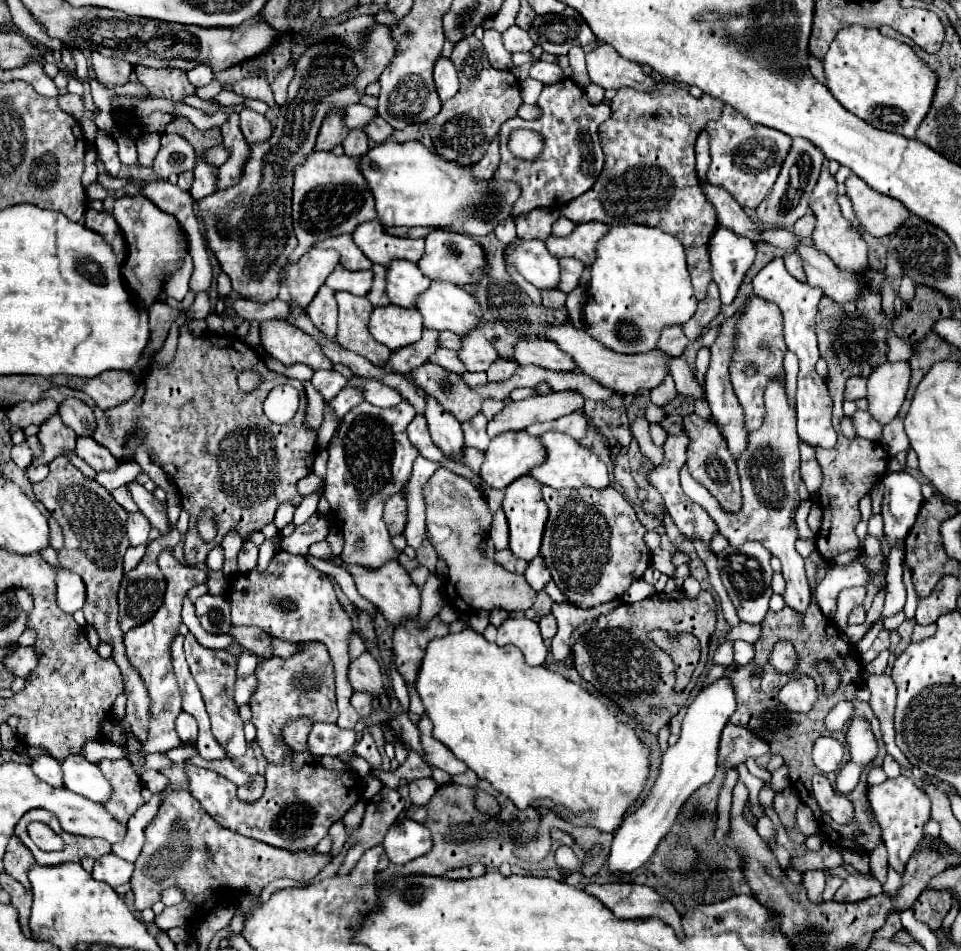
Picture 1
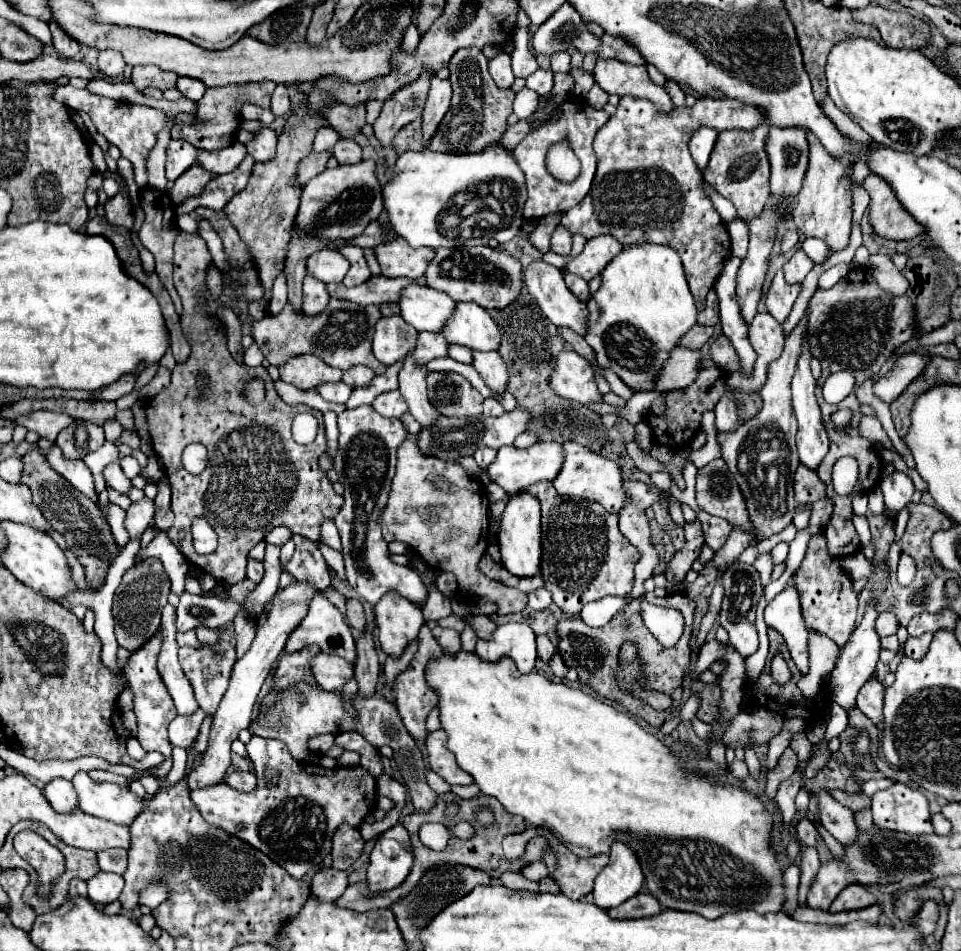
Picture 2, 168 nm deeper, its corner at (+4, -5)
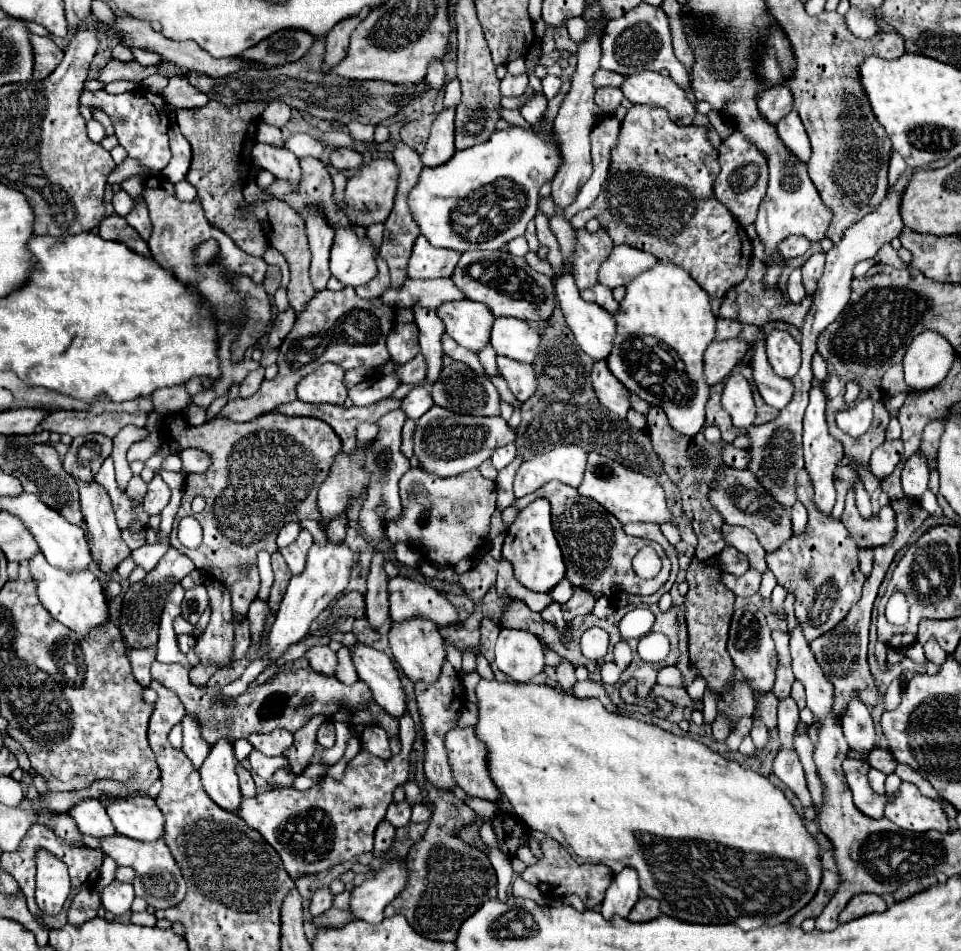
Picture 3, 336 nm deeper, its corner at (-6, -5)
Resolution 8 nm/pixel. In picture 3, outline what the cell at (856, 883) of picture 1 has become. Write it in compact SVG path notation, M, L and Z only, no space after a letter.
M858 893L858 895L854 895L854 899L850 899L846 909L842 911L840 923L848 923L852 919L858 919L858 917L874 913L874 911L886 911L884 899L874 893Z

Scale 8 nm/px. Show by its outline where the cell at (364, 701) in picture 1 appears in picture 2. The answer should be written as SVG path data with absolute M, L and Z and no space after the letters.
M368 629L362 631L360 637L356 639L356 651L358 651L358 659L356 659L354 677L358 681L358 691L360 695L372 695L372 691L376 689L380 667L378 667L378 655L374 649L374 639Z

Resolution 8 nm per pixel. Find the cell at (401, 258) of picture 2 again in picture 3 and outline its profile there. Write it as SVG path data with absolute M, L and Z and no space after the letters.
M418 237L408 259L406 275L412 279L438 279L450 277L460 259L458 251L436 249L426 239Z

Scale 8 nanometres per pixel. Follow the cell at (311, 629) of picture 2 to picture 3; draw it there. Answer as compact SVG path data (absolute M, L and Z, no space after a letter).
M356 641L350 651L358 677L372 689L378 705L390 715L400 717L406 711L406 699L390 657L386 653L378 653L376 649L360 641Z

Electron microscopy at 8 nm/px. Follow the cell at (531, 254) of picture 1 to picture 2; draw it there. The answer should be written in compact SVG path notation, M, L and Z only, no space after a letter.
M536 259L530 263L530 267L524 271L524 285L528 287L530 295L538 301L542 313L556 325L556 327L568 327L578 335L586 335L588 331L588 307L584 301L576 299L572 291L564 283L564 275L560 269L544 263L542 259Z

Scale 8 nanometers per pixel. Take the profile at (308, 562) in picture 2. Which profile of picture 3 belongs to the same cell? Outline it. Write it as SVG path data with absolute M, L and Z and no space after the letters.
M302 529L300 535L298 535L298 539L292 545L280 549L280 553L286 559L292 575L300 575L304 571L304 567L306 567L306 555L308 555L310 547L312 547L312 535L306 529Z

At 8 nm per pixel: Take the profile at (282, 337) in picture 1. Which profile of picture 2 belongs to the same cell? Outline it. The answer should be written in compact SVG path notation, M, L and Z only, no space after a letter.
M298 355L280 367L280 379L298 389L312 389L320 383L338 383L342 379L342 371L326 365L316 355Z

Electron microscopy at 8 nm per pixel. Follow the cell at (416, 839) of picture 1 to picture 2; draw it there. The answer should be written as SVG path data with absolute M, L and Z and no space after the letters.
M402 823L376 837L370 853L366 883L370 893L390 891L398 887L410 873L414 863L408 831Z

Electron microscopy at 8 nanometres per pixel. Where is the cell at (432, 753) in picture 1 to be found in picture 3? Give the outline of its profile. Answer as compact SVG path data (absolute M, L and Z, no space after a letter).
M474 727L448 731L444 743L452 767L452 777L458 787L462 787L472 797L496 801L500 791L490 781L486 771L486 749L478 743Z

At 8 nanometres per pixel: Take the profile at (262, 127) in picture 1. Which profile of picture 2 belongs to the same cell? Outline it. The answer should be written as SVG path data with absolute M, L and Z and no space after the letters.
M262 127L262 131L256 133L256 139L248 143L246 149L248 155L254 157L254 161L266 163L268 159L272 159L272 155L276 155L276 133L268 127Z

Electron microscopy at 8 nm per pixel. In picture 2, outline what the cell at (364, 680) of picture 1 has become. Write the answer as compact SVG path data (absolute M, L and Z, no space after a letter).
M318 653L310 661L312 675L316 683L328 691L340 691L350 677L354 677L354 667L336 655Z

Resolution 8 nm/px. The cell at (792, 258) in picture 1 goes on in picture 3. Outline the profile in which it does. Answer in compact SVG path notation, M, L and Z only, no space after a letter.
M814 253L806 259L806 263L802 265L802 277L804 277L804 287L806 293L814 291L818 275L822 275L822 267L824 267L824 253Z

